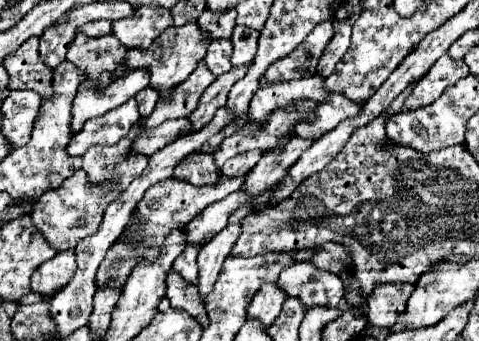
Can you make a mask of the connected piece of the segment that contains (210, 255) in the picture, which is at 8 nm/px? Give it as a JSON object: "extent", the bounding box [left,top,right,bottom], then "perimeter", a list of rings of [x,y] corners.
{"extent":[196,204,252,296],"perimeter":[[[244,204],[236,212],[232,212],[228,218],[228,226],[222,232],[218,232],[210,242],[206,242],[206,246],[200,248],[200,254],[198,254],[200,280],[196,286],[198,294],[202,294],[202,296],[210,294],[214,282],[218,280],[222,262],[230,256],[234,242],[242,234],[242,218],[248,216],[250,210],[252,210],[252,206]]]}

